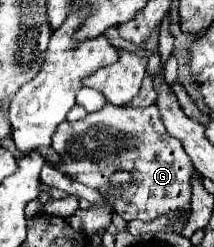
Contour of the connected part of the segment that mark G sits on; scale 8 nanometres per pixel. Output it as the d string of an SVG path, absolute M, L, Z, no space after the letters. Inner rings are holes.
M106 103L100 111L88 113L80 121L64 121L52 137L52 147L62 157L62 167L58 169L106 195L124 221L154 221L164 215L176 225L186 225L196 169L180 141L168 135L156 105L114 107ZM118 171L128 171L132 181L112 187L110 177Z

